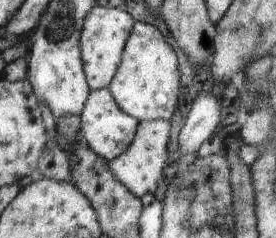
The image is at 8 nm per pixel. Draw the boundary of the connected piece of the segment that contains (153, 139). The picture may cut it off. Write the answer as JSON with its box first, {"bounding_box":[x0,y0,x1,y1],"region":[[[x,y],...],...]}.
{"bounding_box":[108,119,172,197],"region":[[[163,119],[154,121],[143,121],[141,126],[137,128],[135,140],[122,152],[117,158],[108,162],[108,167],[118,179],[126,185],[132,193],[142,197],[147,192],[154,193],[157,190],[157,184],[163,176],[165,164],[167,164],[167,148],[169,148],[169,130],[171,130],[172,122],[165,122]]]}

